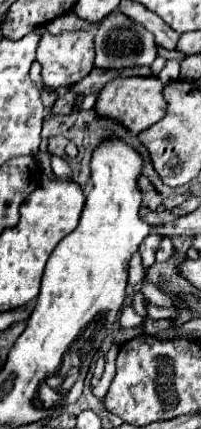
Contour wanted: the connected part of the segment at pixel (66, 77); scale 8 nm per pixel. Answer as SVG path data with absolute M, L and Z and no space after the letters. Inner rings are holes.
M45 31L37 47L37 61L43 67L41 73L43 83L51 89L69 87L81 81L93 69L93 57L95 57L95 45L93 37L87 31L63 31L59 35L51 35L49 31Z

